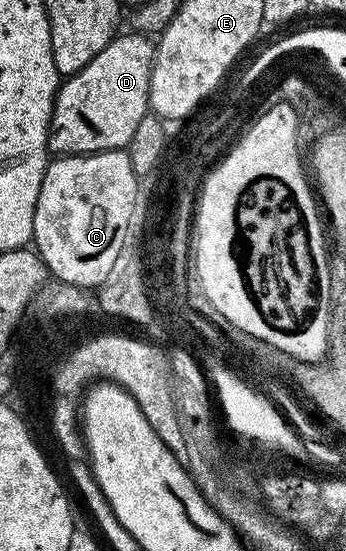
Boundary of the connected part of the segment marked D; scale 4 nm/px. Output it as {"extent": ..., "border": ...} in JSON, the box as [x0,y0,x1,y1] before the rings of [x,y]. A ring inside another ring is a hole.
{"extent":[49,31,156,155],"border":[[[134,31],[120,32],[100,51],[90,63],[85,63],[81,71],[66,78],[55,95],[55,106],[51,116],[49,149],[55,155],[82,155],[103,153],[107,149],[126,149],[137,131],[137,123],[148,116],[151,100],[151,68],[155,62],[156,42],[150,36]]]}

